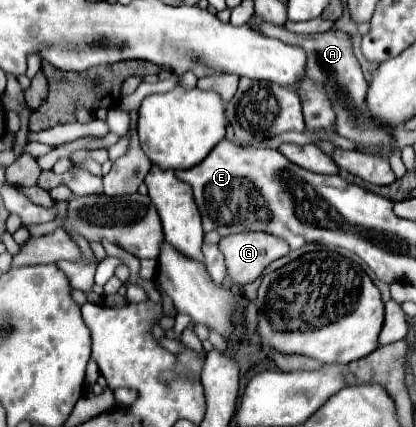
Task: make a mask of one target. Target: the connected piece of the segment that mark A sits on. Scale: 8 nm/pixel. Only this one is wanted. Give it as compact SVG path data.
M257 17L251 19L251 25L261 29L261 33L267 37L275 37L275 39L285 41L289 45L301 45L305 49L305 53L309 57L309 69L307 69L305 77L317 81L319 85L325 85L325 91L329 93L329 99L333 101L333 109L337 115L337 125L335 125L337 135L353 141L357 145L357 149L363 153L371 153L371 149L381 149L383 159L389 159L391 155L399 153L399 149L391 145L395 127L385 125L379 119L371 117L371 113L365 107L365 93L367 93L369 85L363 77L363 71L359 67L357 57L353 55L353 43L351 43L349 33L339 31L339 29L331 29L327 33L297 35L297 33L289 33L285 27L275 27L271 23L263 23L261 19L257 21Z

